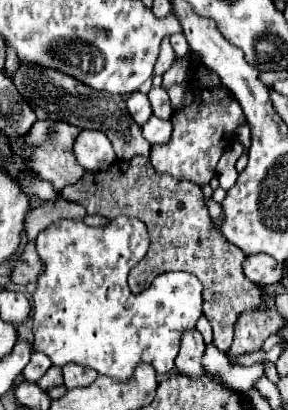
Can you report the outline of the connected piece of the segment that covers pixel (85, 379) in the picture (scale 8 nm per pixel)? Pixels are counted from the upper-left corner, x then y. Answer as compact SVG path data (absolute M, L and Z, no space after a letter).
M74 363L64 365L62 367L62 373L64 373L64 385L66 385L66 389L88 387L98 377L98 373L94 369L82 367L82 365L74 365Z

